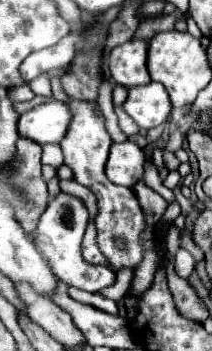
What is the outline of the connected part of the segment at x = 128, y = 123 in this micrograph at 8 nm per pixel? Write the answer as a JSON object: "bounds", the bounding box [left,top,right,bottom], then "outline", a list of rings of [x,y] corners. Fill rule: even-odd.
{"bounds":[114,107,138,135],"outline":[[[114,107],[114,111],[116,111],[116,115],[118,115],[118,119],[120,119],[120,127],[122,127],[122,131],[124,131],[126,135],[134,135],[134,133],[138,133],[138,127],[132,125],[132,119],[124,113],[122,107]]]}

